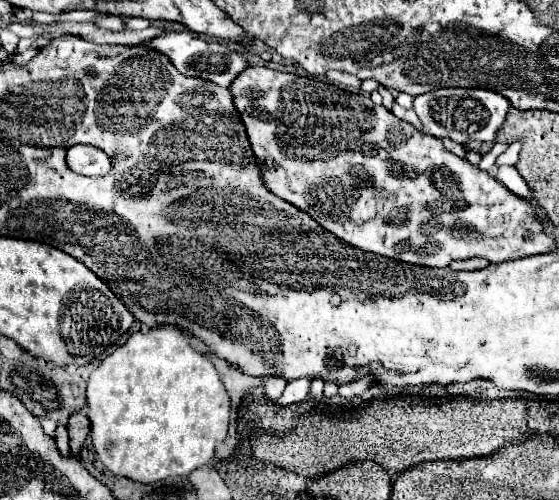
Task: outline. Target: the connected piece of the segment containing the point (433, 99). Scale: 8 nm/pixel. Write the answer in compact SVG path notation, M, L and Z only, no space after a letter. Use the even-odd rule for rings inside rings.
M437 89L419 95L413 101L413 109L423 123L425 133L431 133L439 139L451 137L459 143L467 143L471 139L493 141L507 119L509 107L509 99L491 89Z

